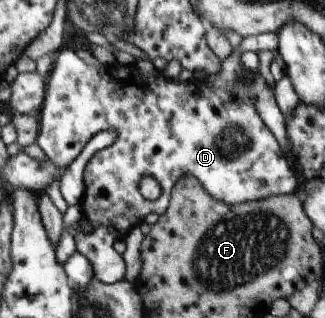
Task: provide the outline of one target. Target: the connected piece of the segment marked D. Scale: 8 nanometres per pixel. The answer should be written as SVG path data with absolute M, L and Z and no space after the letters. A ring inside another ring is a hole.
M59 48L55 52L52 69L45 80L43 102L36 113L38 133L35 143L46 158L63 170L92 135L105 129L116 132L113 144L97 151L84 166L84 187L79 204L81 217L71 225L75 232L72 238L76 251L89 261L92 276L97 280L111 284L125 278L122 255L111 245L115 240L125 239L132 226L141 226L149 213L160 215L165 212L170 190L181 174L193 175L209 196L226 205L296 192L297 180L280 144L246 97L248 82L255 72L244 69L242 65L240 71L239 81L232 88L219 90L197 78L182 84L161 76L156 70L141 75L135 66L116 64L112 60L97 68L85 64L71 49ZM143 175L149 175L160 186L160 195L154 201L145 200L139 194L138 182ZM82 220L91 226L91 231L78 230L75 224Z

